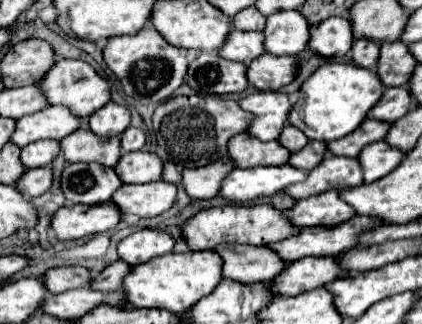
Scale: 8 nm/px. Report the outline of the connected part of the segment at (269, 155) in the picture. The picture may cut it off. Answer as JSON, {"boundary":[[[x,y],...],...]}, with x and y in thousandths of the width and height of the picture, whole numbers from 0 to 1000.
{"boundary":[[[588,407],[555,420],[540,438],[545,488],[559,500],[564,519],[597,519],[597,512],[664,512],[678,506],[687,469],[659,438],[621,438]]]}

